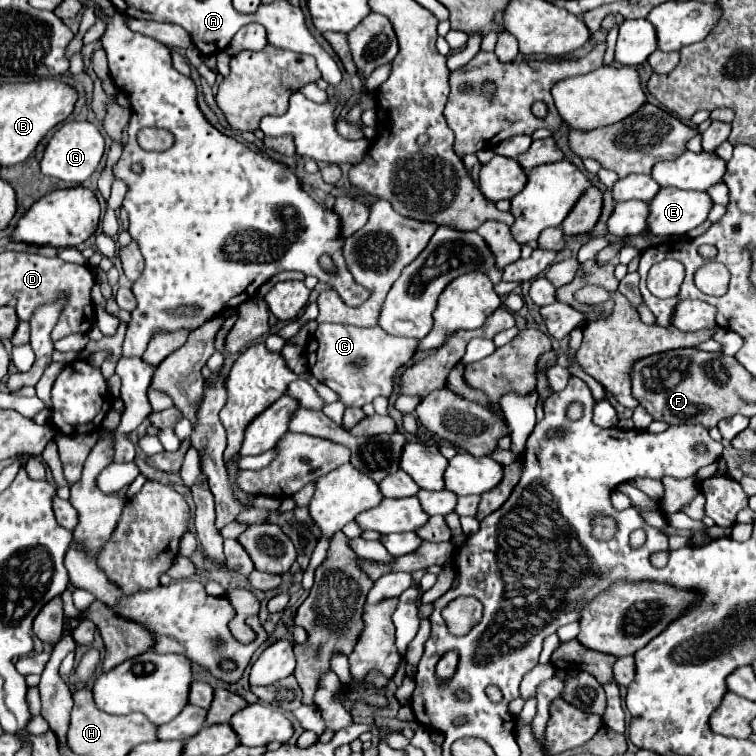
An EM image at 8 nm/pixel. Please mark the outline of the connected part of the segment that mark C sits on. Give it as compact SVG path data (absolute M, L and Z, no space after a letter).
M318 324L318 330L306 344L306 360L310 372L328 388L332 388L344 406L362 408L378 396L392 396L396 376L414 360L418 344L420 340L416 338L390 336L380 326L358 328L348 324Z

